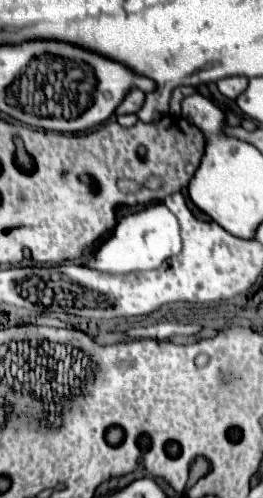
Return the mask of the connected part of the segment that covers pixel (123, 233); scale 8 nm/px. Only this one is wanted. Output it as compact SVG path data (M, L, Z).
M148 206L140 212L134 212L120 220L116 226L116 232L104 240L98 252L92 252L84 264L92 270L110 272L110 274L126 274L132 270L154 270L158 268L166 258L176 256L182 250L180 242L180 228L176 216L164 206Z

